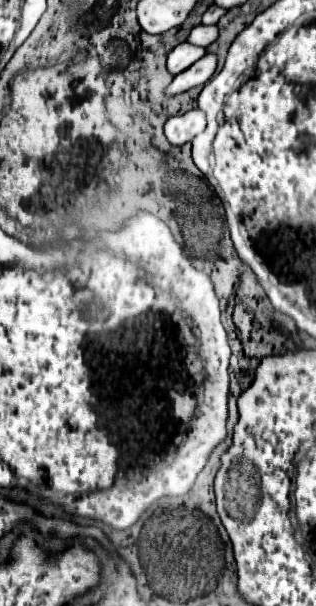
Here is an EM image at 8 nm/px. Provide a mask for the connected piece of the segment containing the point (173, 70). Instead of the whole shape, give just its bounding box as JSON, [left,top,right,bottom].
[167,43,205,75]

